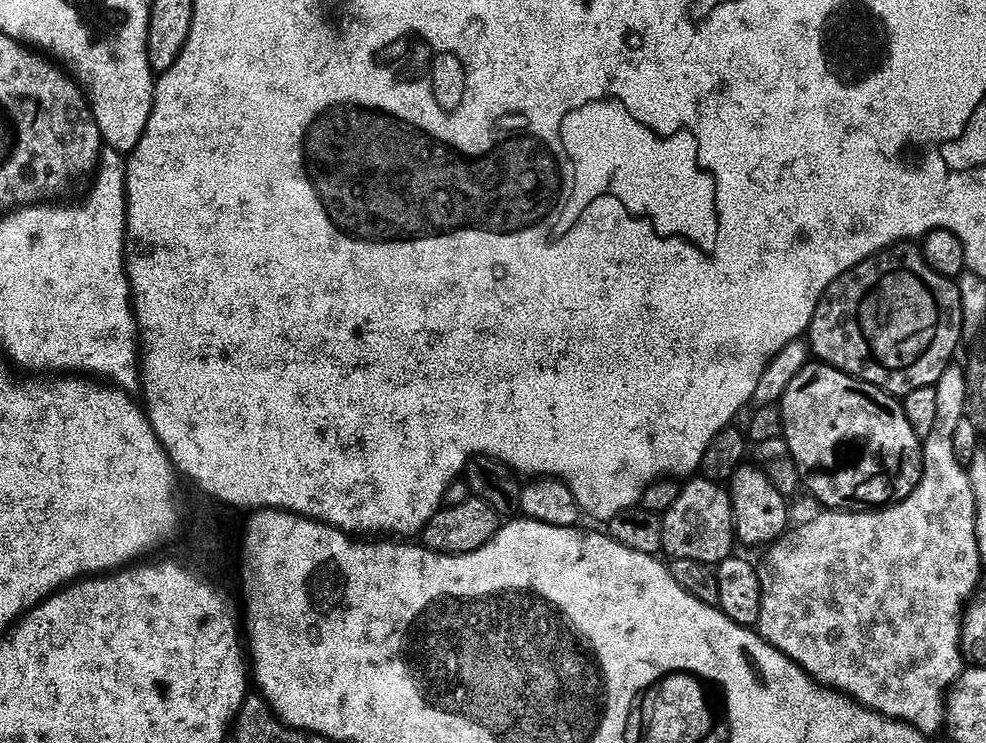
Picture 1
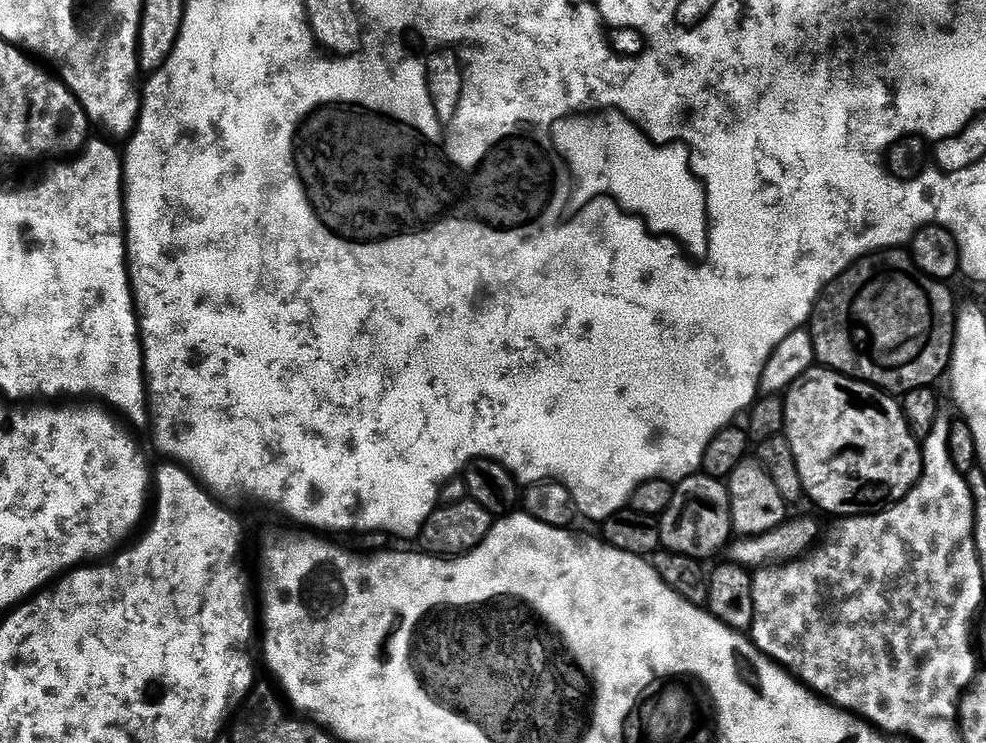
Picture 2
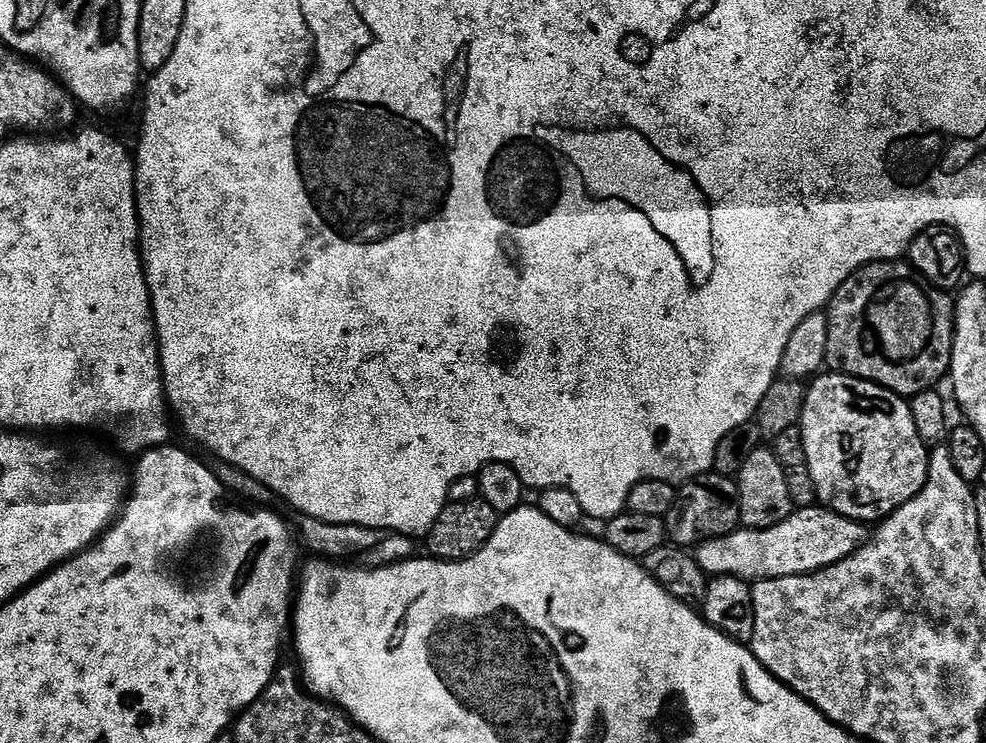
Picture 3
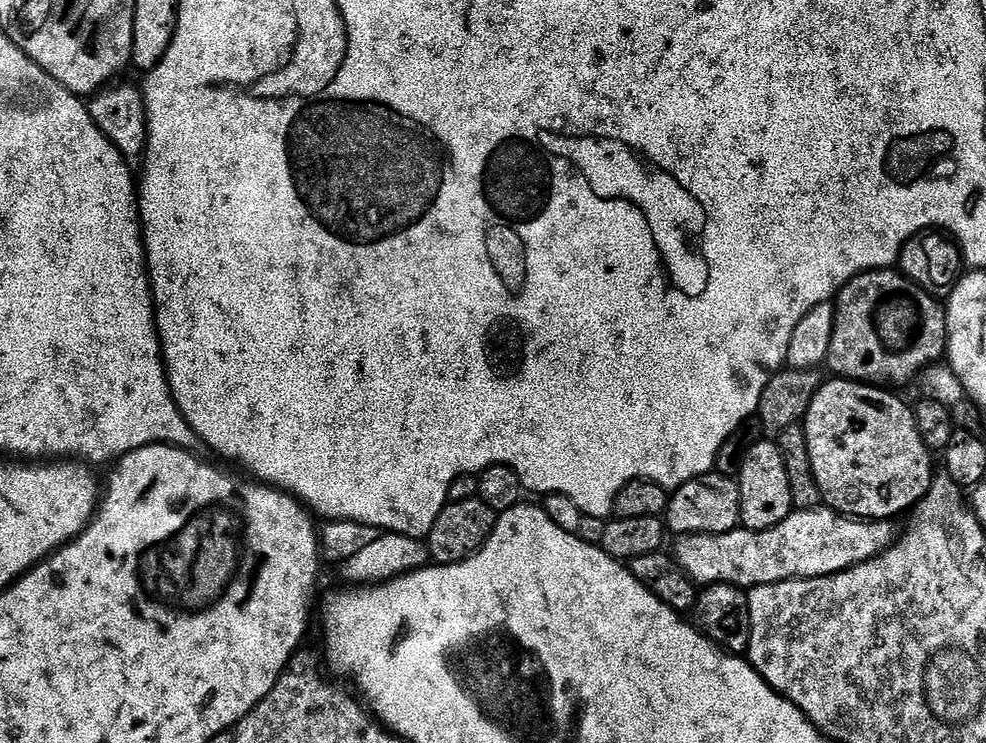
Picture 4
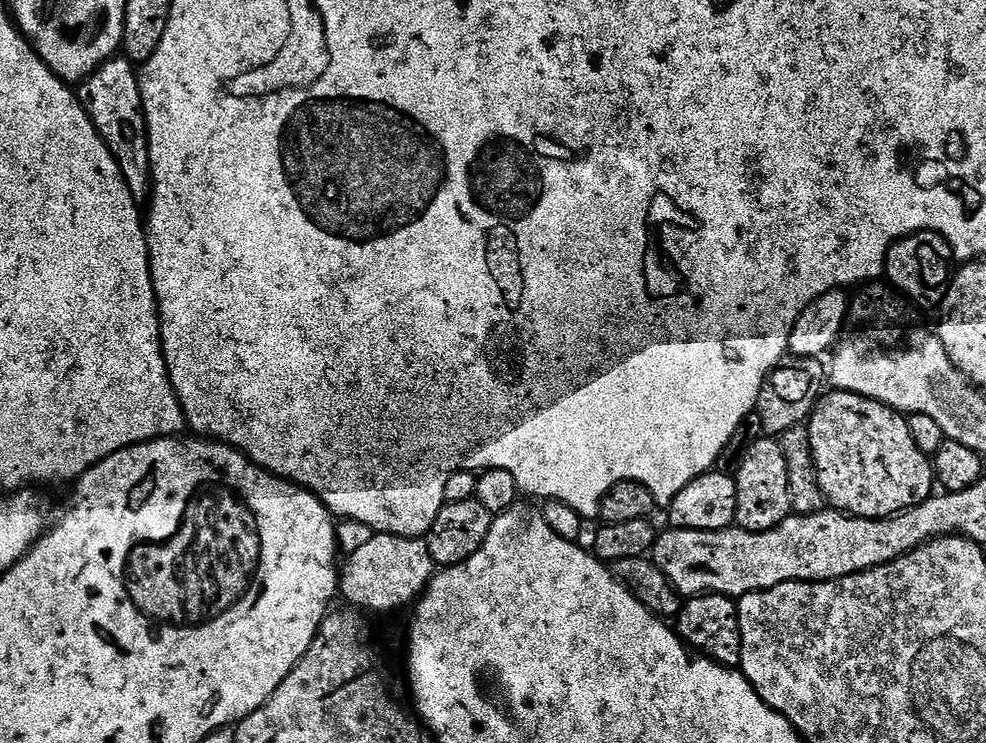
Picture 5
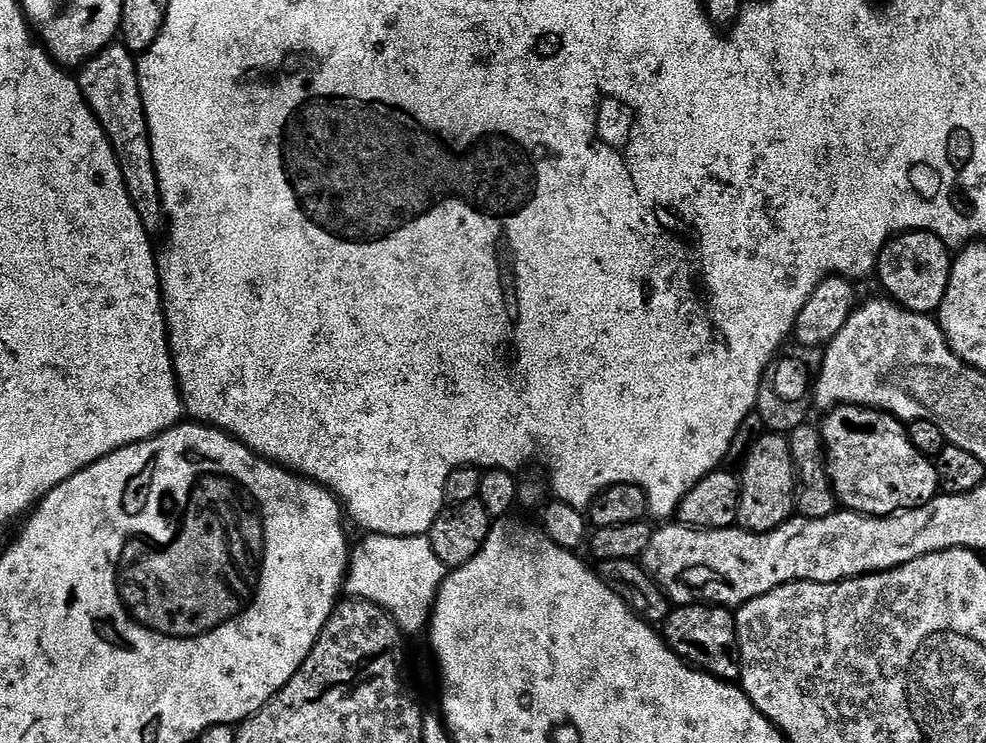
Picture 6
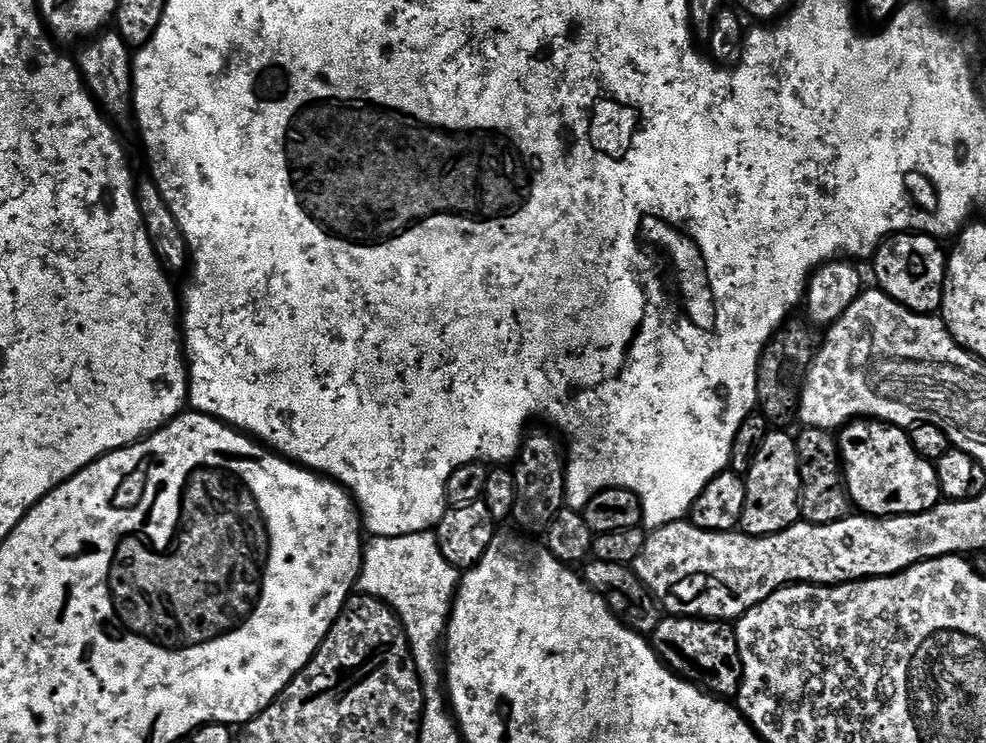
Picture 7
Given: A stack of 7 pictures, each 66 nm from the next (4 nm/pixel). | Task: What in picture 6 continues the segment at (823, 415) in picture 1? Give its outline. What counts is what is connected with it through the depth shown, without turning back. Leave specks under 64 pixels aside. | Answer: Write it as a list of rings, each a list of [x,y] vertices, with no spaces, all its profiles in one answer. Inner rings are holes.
[[[841,404],[829,411],[828,416],[822,423],[824,433],[824,450],[828,458],[828,477],[832,480],[832,488],[836,491],[837,501],[847,511],[858,512],[861,516],[893,516],[896,512],[903,512],[906,508],[917,508],[923,504],[929,504],[935,496],[938,495],[940,488],[939,474],[936,472],[936,464],[927,456],[923,456],[910,442],[908,429],[901,421],[894,416],[889,416],[887,412],[878,412],[874,408],[863,408],[857,404]]]

